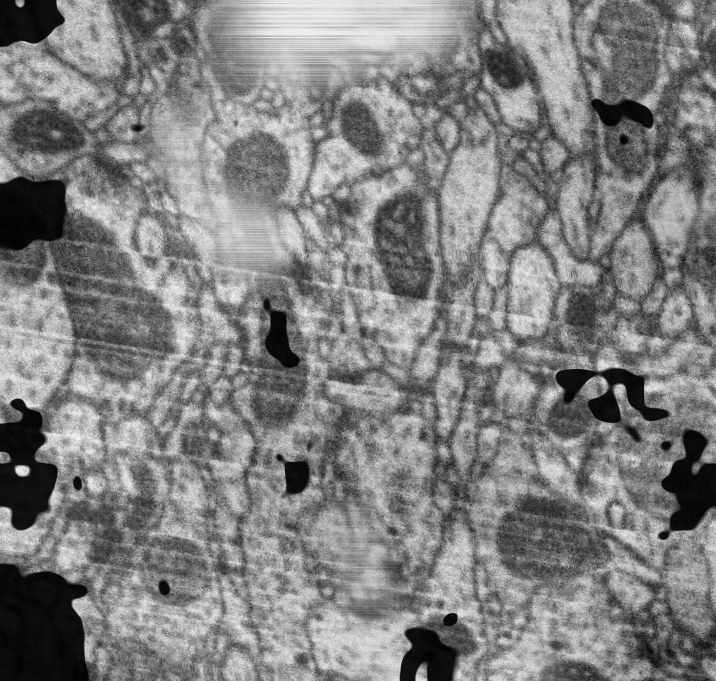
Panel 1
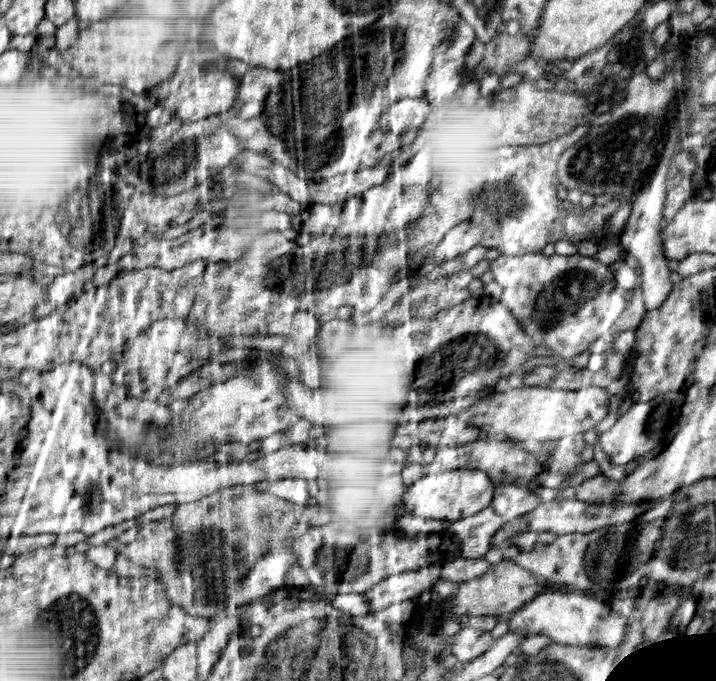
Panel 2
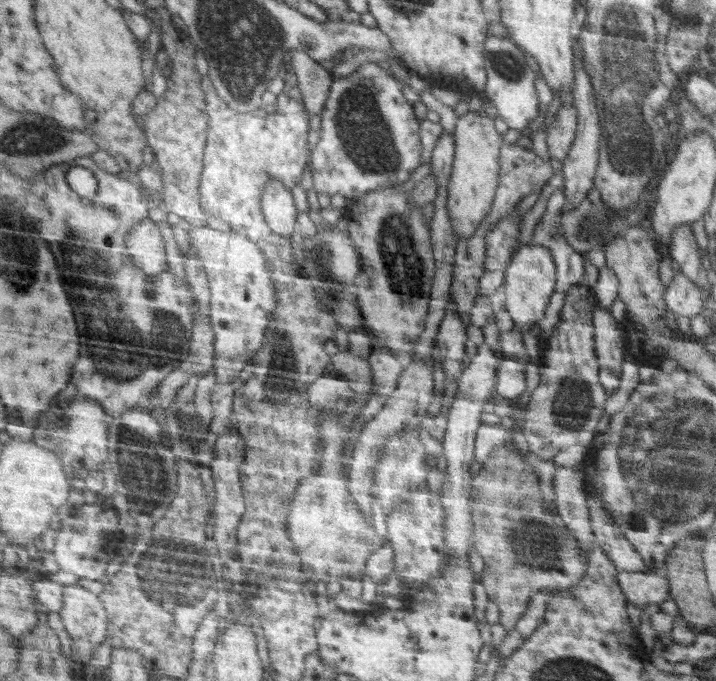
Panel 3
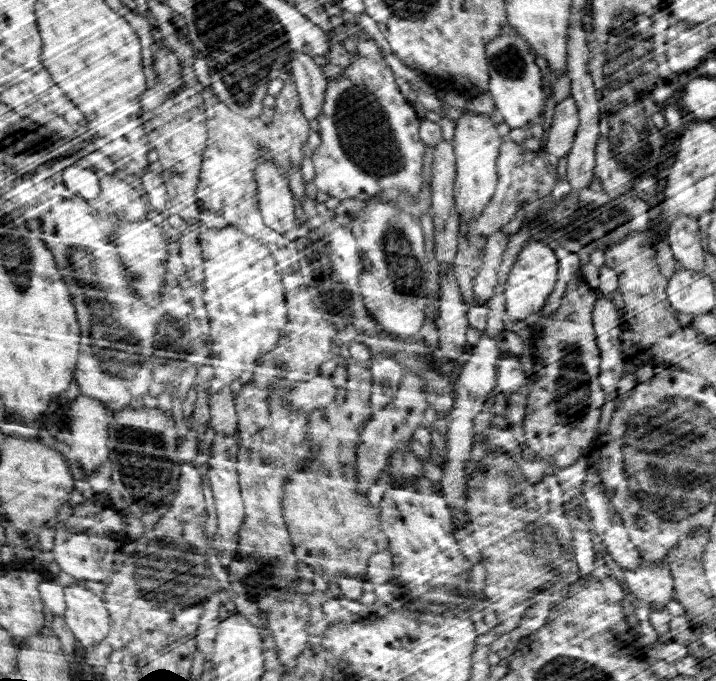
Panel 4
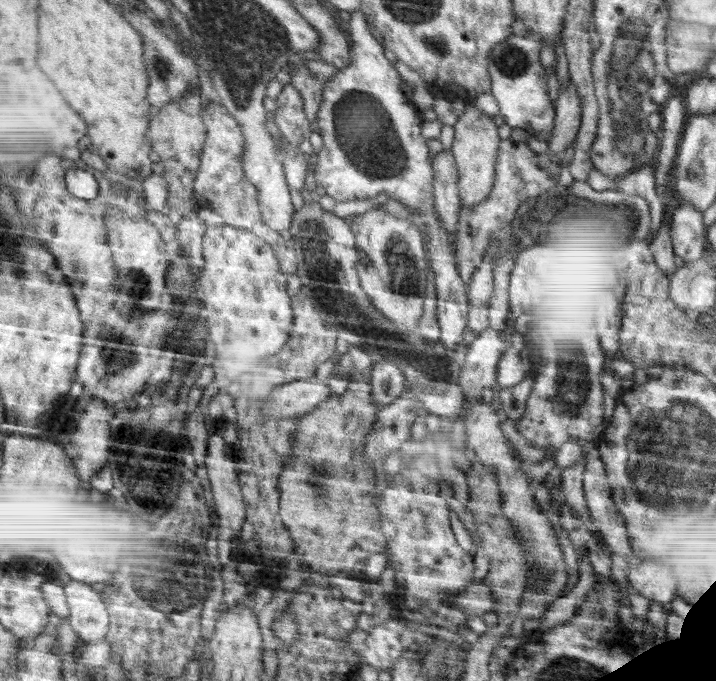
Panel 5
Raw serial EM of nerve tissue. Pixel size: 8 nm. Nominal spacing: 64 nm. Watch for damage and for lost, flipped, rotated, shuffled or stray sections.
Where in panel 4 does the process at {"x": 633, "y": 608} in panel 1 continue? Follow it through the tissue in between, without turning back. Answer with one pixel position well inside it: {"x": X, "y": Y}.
{"x": 653, "y": 583}

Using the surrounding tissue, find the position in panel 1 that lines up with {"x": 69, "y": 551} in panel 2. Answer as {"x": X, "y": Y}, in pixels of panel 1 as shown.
{"x": 495, "y": 671}

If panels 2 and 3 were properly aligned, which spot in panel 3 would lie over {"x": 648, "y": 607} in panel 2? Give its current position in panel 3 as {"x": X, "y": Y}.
{"x": 685, "y": 121}

